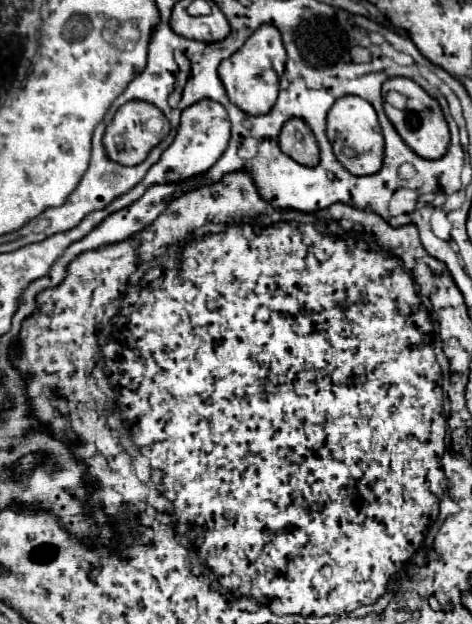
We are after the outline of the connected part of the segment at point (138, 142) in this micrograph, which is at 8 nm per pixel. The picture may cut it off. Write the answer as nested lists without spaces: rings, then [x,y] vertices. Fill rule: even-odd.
[[[132,100],[132,102],[126,102],[124,106],[118,108],[112,124],[106,128],[104,148],[106,148],[106,154],[108,154],[112,160],[116,160],[116,162],[120,162],[120,164],[124,164],[124,166],[136,166],[136,164],[140,164],[140,162],[148,156],[148,152],[168,134],[168,130],[170,130],[170,122],[168,122],[166,116],[162,114],[162,110],[158,110],[158,108],[156,108],[154,104],[150,104],[150,102]],[[154,116],[156,116],[158,120],[162,120],[162,130],[160,130],[160,132],[150,132],[150,130],[146,128],[146,122],[148,122],[150,118],[154,118]]]

